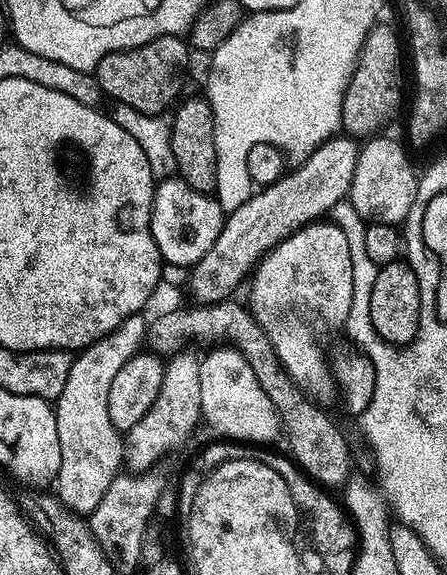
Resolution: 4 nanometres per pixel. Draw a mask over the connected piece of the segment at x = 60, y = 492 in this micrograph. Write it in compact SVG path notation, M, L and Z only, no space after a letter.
M141 314L128 316L115 330L111 330L88 348L80 349L71 366L71 374L67 374L63 394L59 394L55 401L61 455L59 474L55 481L55 495L72 512L93 512L95 506L103 502L107 486L111 486L113 479L122 471L125 442L122 433L118 432L117 427L111 422L111 414L107 410L107 394L123 362L142 351L146 343L147 320L143 317Z

